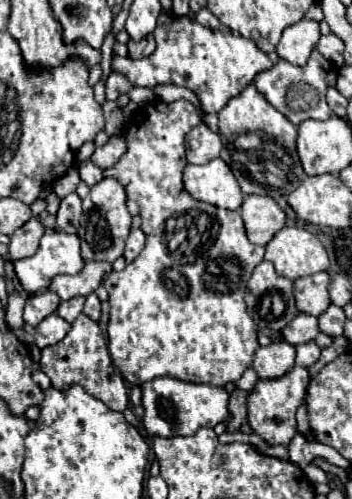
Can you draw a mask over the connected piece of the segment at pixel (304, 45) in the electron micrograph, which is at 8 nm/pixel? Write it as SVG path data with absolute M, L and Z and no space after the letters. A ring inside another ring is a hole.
M301 20L289 28L285 28L281 42L277 44L279 58L287 60L293 66L305 66L311 50L317 46L321 34L319 24L313 20Z

